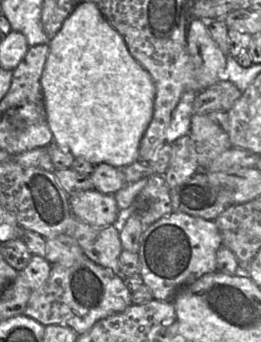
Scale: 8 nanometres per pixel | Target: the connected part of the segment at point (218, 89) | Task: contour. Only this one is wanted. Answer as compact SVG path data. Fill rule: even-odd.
M223 79L198 93L193 103L193 114L228 111L241 95L236 85Z

